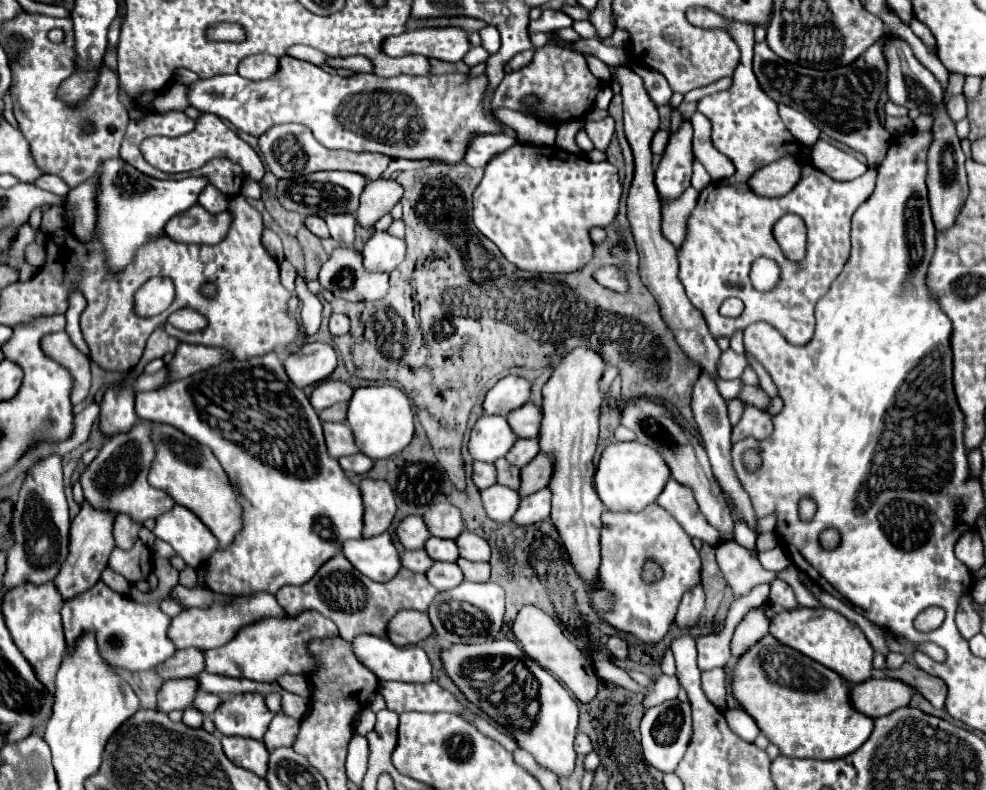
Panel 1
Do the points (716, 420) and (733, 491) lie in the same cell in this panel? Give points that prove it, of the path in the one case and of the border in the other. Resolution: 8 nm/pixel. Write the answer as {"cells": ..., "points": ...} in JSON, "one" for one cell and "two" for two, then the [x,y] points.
{"cells":"one","points":[[715,457]]}

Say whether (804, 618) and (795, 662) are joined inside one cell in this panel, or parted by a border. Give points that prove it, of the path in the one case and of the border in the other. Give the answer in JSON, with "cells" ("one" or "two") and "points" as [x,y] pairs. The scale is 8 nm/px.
{"cells":"two","points":[[769,633],[775,636],[781,643],[790,646],[794,650],[798,650],[798,652],[823,664],[834,672]]}

